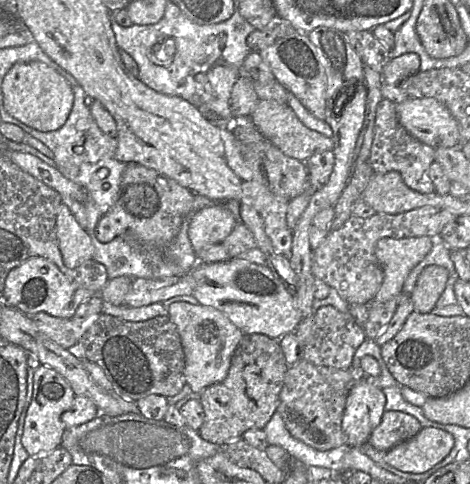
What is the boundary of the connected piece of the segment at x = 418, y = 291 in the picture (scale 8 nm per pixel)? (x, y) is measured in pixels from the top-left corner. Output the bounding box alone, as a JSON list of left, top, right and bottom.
[411,265,449,314]

